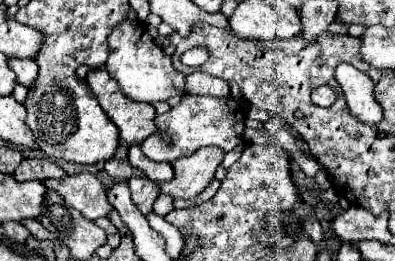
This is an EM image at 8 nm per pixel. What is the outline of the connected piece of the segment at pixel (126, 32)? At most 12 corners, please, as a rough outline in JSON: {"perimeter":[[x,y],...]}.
{"perimeter":[[122,21],[106,71],[132,101],[184,93],[184,75],[148,35]]}

